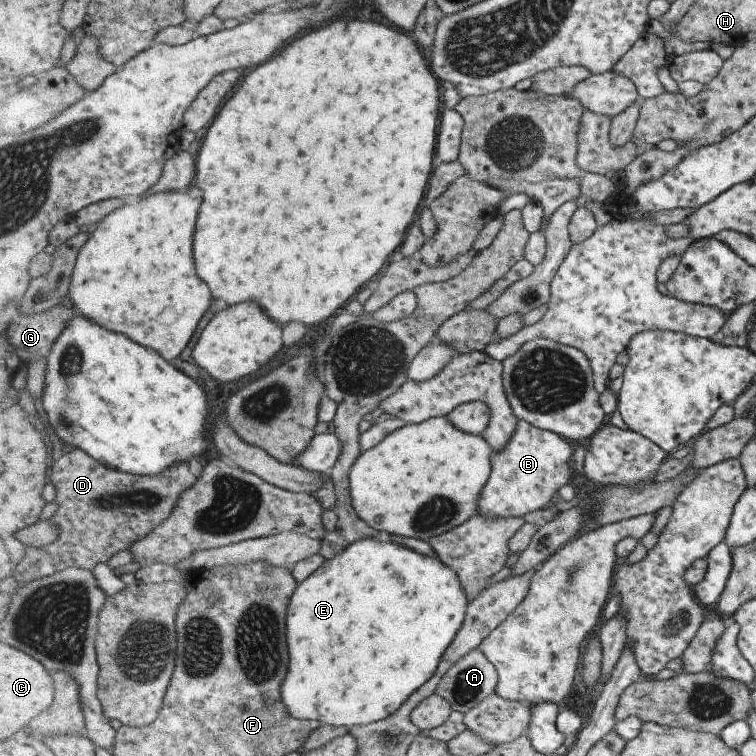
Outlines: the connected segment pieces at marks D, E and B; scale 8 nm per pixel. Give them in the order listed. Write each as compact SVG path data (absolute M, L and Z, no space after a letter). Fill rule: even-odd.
M77 447L53 463L51 469L51 482L57 492L55 502L59 508L49 521L60 528L60 537L54 543L41 548L28 547L27 554L11 578L10 586L26 584L35 578L48 577L68 568L83 567L93 571L97 564L107 562L121 550L128 550L135 541L141 540L167 521L176 509L181 493L193 486L198 479L191 472L187 461L172 464L158 475L136 475L101 464L101 461L95 460L85 449Z
M384 535L377 539L361 539L348 546L335 558L327 559L323 564L298 584L296 594L289 603L289 616L287 616L287 632L289 632L289 674L283 684L283 700L287 710L303 721L319 721L323 725L334 727L361 727L386 719L394 712L400 710L440 667L445 651L456 638L464 623L470 600L464 590L460 576L437 557L429 557L394 543Z
M521 419L516 436L502 453L492 457L493 470L480 499L479 515L490 517L522 517L547 506L571 478L575 445L557 433L540 429Z

